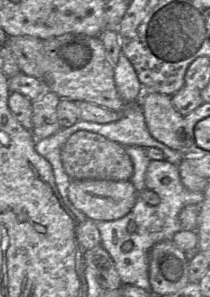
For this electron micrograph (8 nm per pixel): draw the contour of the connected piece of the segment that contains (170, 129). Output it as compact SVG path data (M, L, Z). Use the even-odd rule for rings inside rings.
M146 89L142 94L142 109L152 137L170 149L180 151L184 116L173 106L171 96Z

